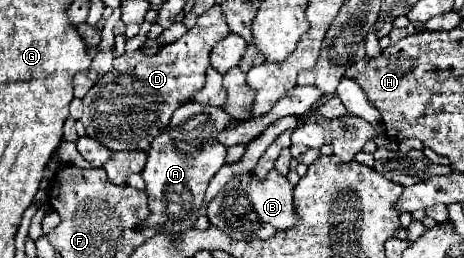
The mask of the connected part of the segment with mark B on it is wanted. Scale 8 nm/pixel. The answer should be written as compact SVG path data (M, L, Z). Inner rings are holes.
M275 169L269 171L267 179L263 183L253 181L249 173L241 177L233 177L217 197L207 207L207 217L211 225L217 225L223 233L227 233L233 239L253 241L253 239L269 239L273 233L295 227L301 217L293 207L293 185L287 177L279 175Z

